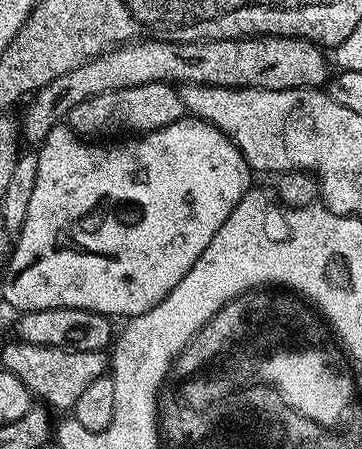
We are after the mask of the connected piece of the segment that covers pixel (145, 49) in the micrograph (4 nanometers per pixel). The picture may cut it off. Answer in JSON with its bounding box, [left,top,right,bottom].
[18,36,329,144]

